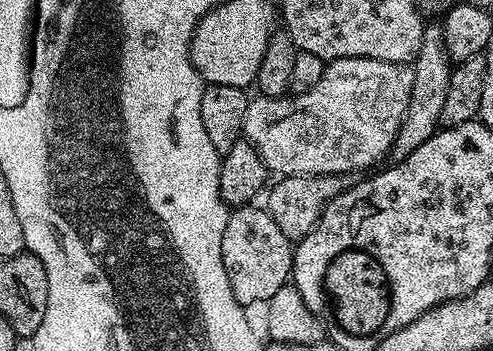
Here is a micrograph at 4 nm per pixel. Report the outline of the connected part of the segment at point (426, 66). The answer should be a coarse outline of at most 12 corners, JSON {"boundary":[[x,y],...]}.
{"boundary":[[440,23],[411,61],[411,98],[394,161],[438,131],[451,61]]}

